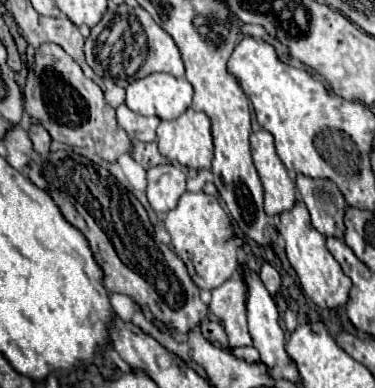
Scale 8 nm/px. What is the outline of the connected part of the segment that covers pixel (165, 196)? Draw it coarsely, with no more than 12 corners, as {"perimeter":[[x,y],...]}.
{"perimeter":[[173,164],[147,170],[147,198],[169,212],[185,192],[187,176]]}

